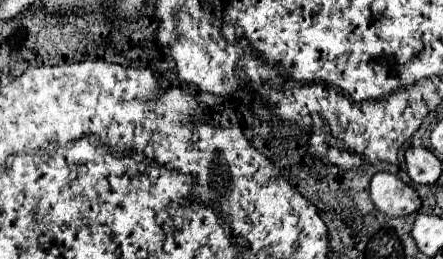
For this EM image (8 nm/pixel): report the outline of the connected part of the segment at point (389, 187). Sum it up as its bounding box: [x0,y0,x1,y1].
[371,172,421,216]

